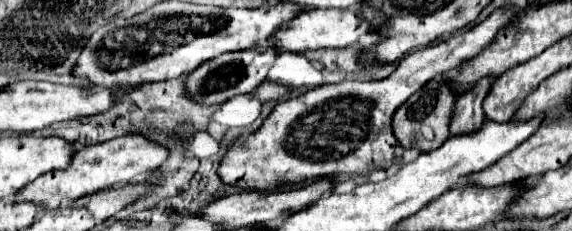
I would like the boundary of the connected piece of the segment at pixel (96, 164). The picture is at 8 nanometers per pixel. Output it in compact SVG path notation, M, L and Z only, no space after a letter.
M130 132L96 146L84 146L76 150L68 168L48 172L38 180L30 182L26 188L22 188L22 192L16 194L16 202L34 202L46 210L52 210L58 208L62 198L80 198L132 180L148 180L148 176L152 178L154 172L158 172L158 168L162 166L162 162L166 162L168 152L170 150L164 144L158 144L140 132Z

